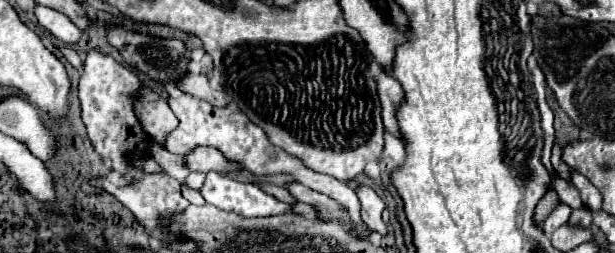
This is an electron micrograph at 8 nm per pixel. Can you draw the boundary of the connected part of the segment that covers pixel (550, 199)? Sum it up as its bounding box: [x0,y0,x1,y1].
[535,189,559,225]

